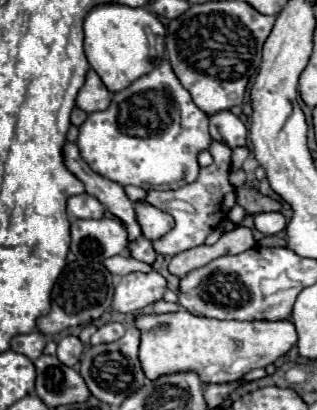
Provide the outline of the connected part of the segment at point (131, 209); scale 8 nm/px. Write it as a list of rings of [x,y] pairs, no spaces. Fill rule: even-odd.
[[[65,142],[63,144],[63,162],[65,166],[83,182],[85,192],[95,196],[113,216],[117,216],[119,220],[123,220],[127,232],[129,232],[129,240],[135,240],[137,236],[141,236],[141,228],[137,224],[135,218],[135,206],[133,202],[127,198],[127,194],[123,192],[123,188],[111,180],[105,180],[103,176],[99,176],[97,172],[93,172],[79,156],[77,144],[75,142]]]

